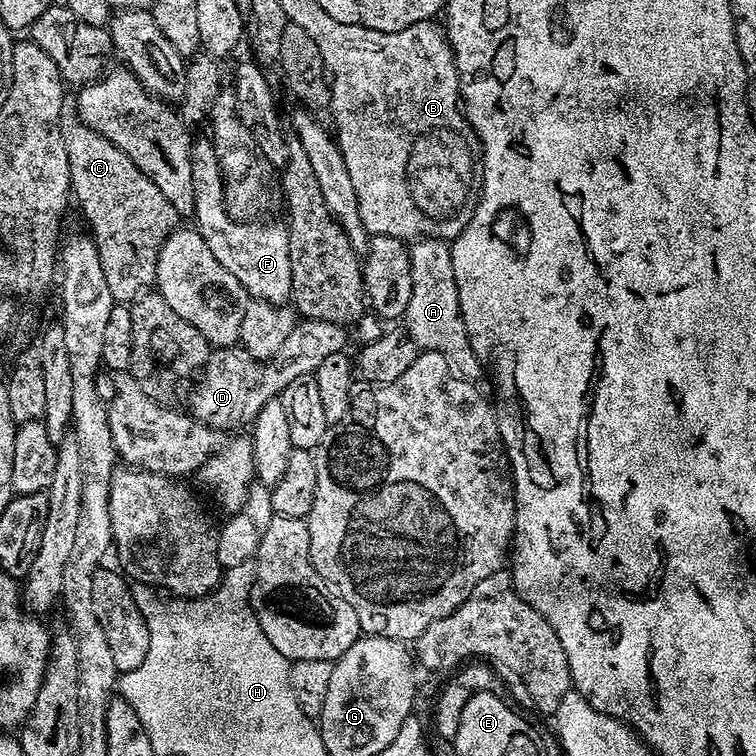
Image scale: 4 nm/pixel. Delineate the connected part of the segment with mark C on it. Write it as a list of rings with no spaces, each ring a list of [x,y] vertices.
[[[65,95],[62,102],[60,133],[66,146],[66,158],[70,162],[71,195],[75,203],[76,200],[80,203],[80,208],[92,227],[90,236],[98,246],[102,258],[102,271],[106,273],[106,283],[110,285],[112,299],[116,302],[135,301],[155,285],[160,247],[178,224],[174,206],[166,198],[166,194],[162,194],[162,190],[154,186],[151,178],[142,174],[142,170],[138,170],[134,162],[130,162],[130,158],[122,149],[88,127],[88,123],[80,117],[80,105],[75,95]]]

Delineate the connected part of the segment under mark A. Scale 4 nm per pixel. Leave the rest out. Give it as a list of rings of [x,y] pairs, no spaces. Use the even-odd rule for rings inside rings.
[[[416,238],[411,241],[408,253],[412,290],[402,317],[403,331],[414,338],[417,349],[442,354],[442,358],[450,362],[459,376],[473,382],[479,381],[482,365],[466,334],[466,322],[458,302],[458,282],[454,282],[454,258],[449,241]]]

